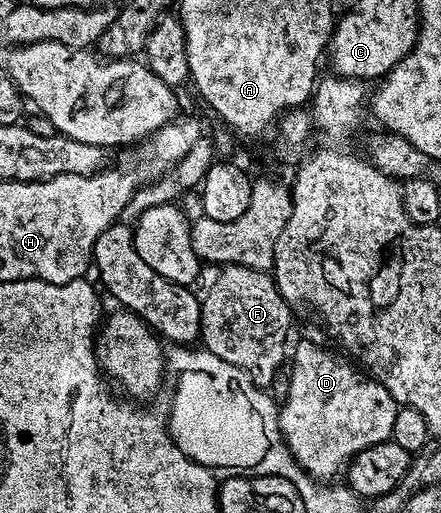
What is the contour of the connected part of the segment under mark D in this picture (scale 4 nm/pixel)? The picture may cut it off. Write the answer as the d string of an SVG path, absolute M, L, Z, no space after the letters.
M303 340L294 352L292 349L291 360L292 356L287 393L283 398L285 402L283 404L282 401L278 409L280 430L299 466L316 480L329 480L327 478L336 474L339 465L341 468L359 452L390 439L399 405L380 382L355 367L344 355L337 356L325 348L314 346L309 340Z

